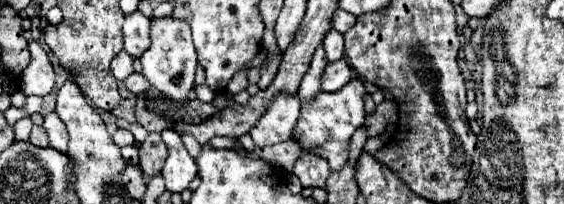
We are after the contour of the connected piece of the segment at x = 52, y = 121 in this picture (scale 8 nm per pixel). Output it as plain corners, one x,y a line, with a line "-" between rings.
56,112
46,114
46,118
44,118
44,128
46,128
46,134
48,134
50,146
54,146
56,150
66,152
66,146
68,146
68,134
66,134
64,122
58,118

